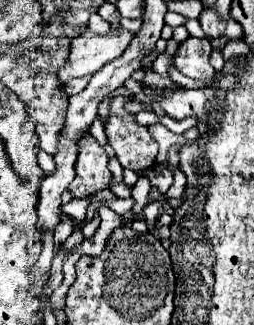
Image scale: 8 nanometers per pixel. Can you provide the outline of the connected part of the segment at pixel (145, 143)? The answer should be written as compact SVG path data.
M127 97L111 99L109 119L105 123L109 145L115 149L123 167L129 167L133 171L151 169L157 157L157 143L149 135L147 127L137 125L133 115L125 113L125 101Z

